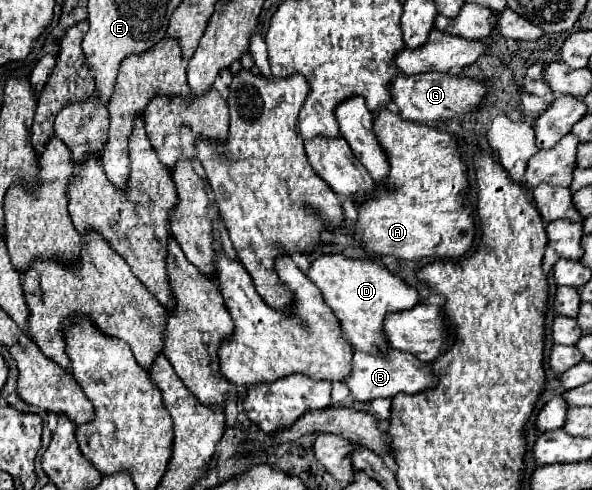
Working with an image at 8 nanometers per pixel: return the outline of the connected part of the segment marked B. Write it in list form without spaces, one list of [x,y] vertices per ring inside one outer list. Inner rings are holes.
[[[389,348],[387,356],[381,352],[375,356],[365,352],[355,352],[353,370],[351,376],[345,380],[345,384],[351,388],[353,398],[361,402],[371,402],[375,398],[393,398],[399,392],[417,394],[417,390],[431,390],[433,386],[437,386],[437,376],[433,376],[431,364],[417,360],[413,354]]]

